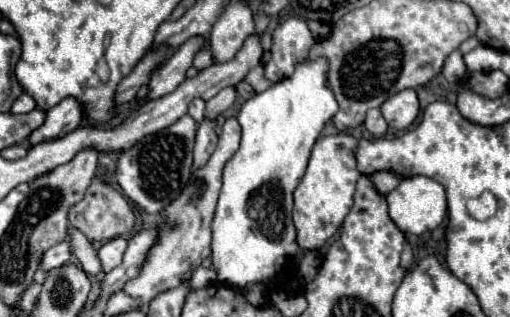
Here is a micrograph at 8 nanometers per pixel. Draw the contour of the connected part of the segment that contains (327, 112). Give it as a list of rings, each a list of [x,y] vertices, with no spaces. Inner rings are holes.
[[[325,57],[305,59],[295,65],[291,77],[275,83],[263,93],[253,95],[243,103],[239,109],[239,125],[243,129],[241,145],[237,153],[229,159],[223,169],[223,187],[219,195],[219,203],[215,209],[213,219],[213,243],[211,243],[211,261],[217,273],[217,279],[233,289],[243,289],[251,281],[261,281],[267,285],[275,285],[279,281],[279,273],[283,263],[289,257],[303,257],[307,251],[301,251],[297,245],[297,231],[291,219],[293,211],[293,191],[299,185],[301,177],[305,175],[311,149],[323,131],[325,123],[339,111],[333,91],[329,89],[327,81],[329,63]]]

